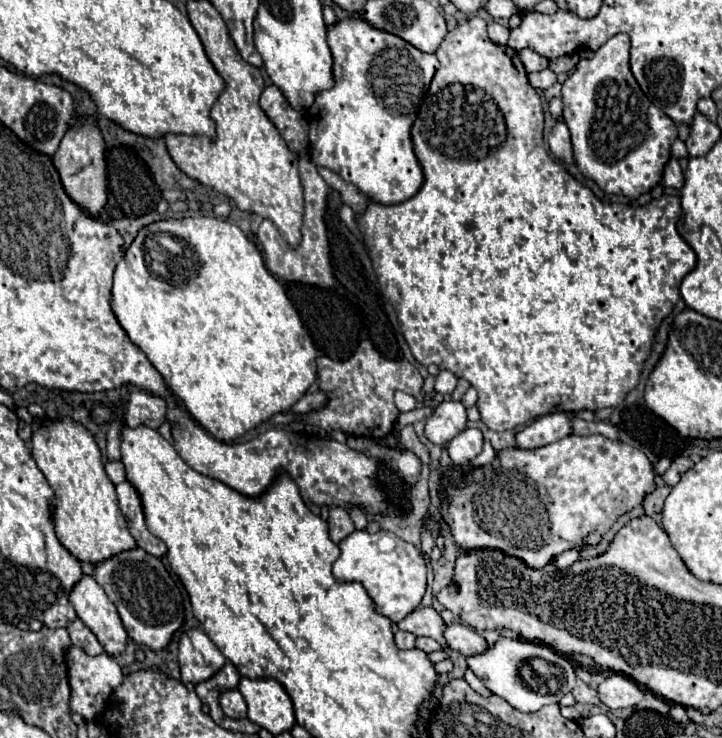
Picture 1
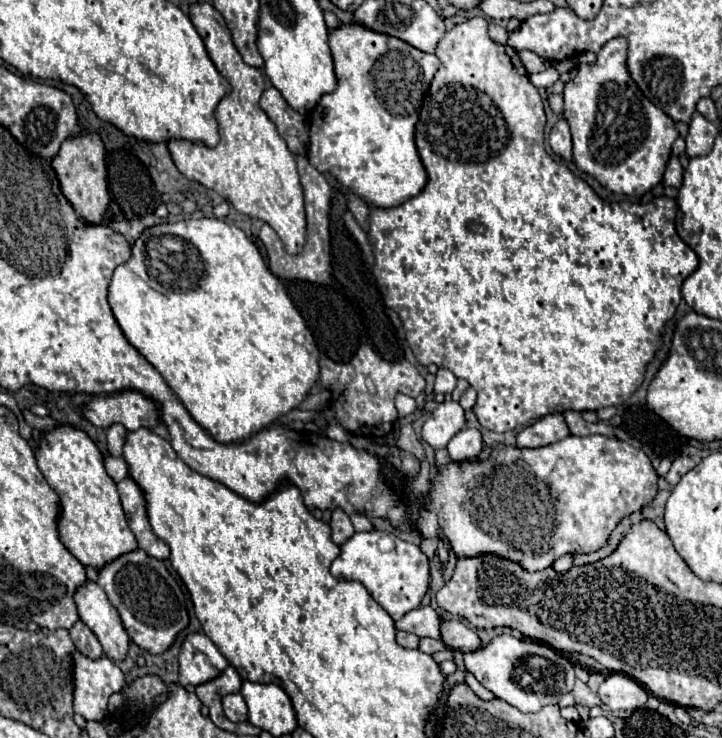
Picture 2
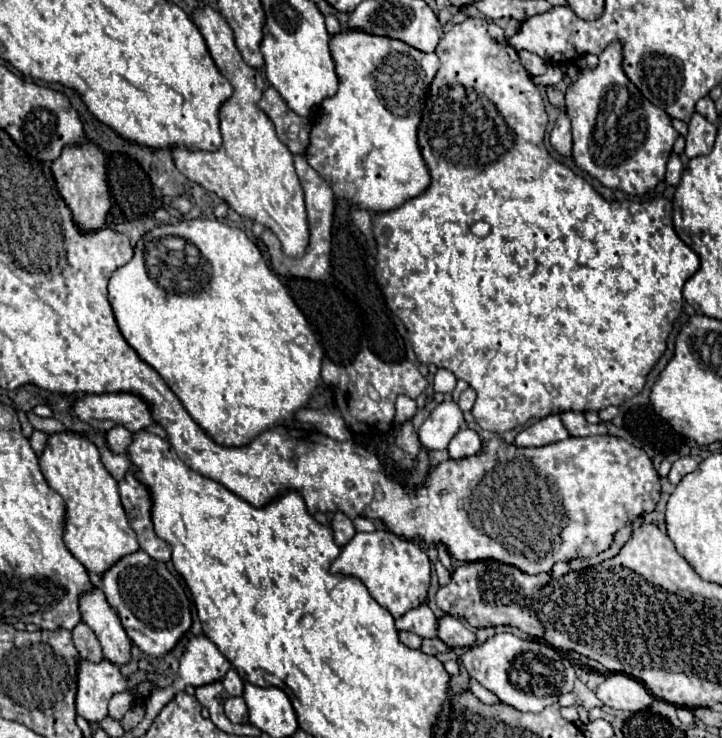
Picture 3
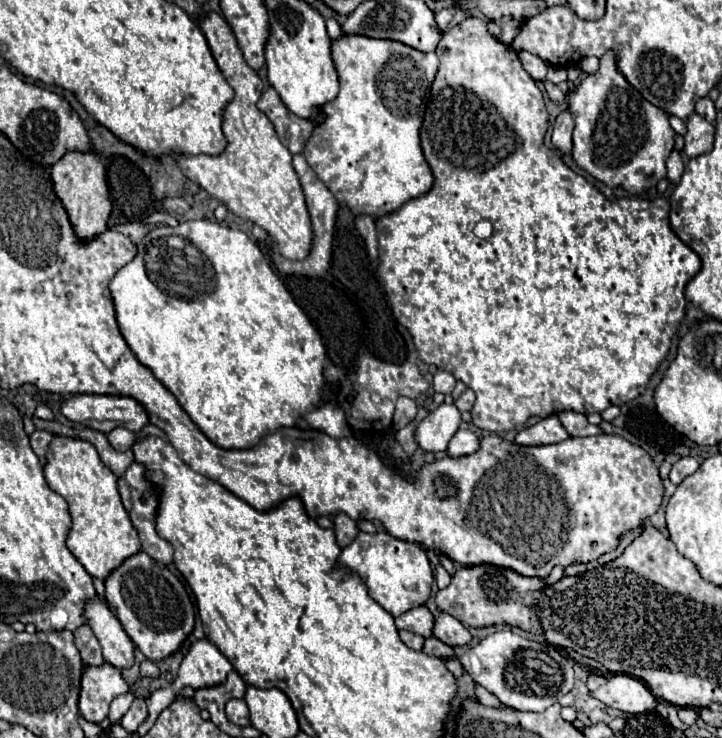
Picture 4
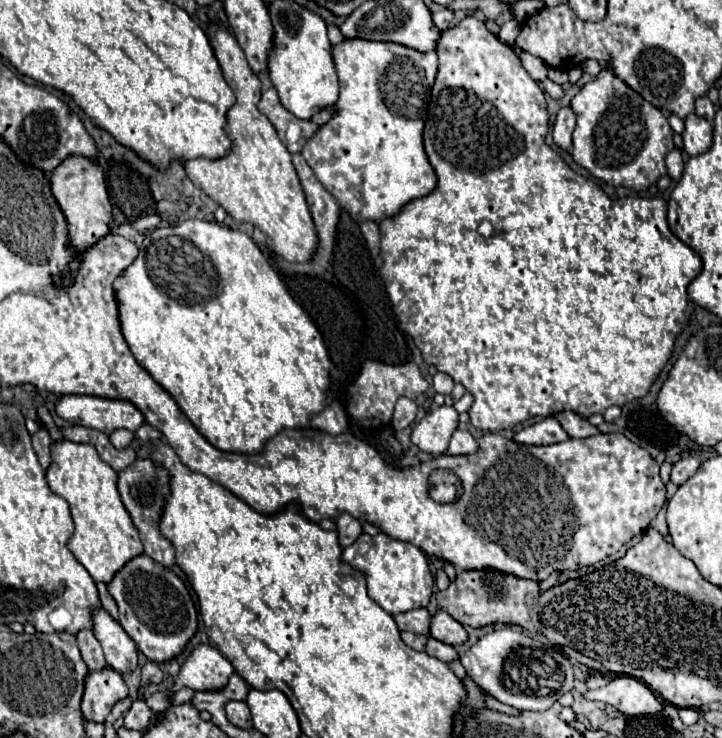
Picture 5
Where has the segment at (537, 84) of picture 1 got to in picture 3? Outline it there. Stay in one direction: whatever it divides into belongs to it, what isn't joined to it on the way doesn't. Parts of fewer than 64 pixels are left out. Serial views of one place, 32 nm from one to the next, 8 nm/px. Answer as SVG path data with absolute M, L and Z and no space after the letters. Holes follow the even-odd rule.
M550 64L548 66L548 70L546 70L546 74L544 76L538 76L538 78L532 78L536 84L542 84L542 86L548 86L548 84L558 84L558 82L562 82L564 80L564 70L560 68L560 66L554 66L554 64Z

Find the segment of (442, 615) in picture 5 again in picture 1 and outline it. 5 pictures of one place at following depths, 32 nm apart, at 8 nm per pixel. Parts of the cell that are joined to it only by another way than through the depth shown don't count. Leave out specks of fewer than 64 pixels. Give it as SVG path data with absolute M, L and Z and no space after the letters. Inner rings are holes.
M460 622L446 624L444 638L446 638L448 646L452 650L462 652L462 656L470 656L470 654L476 654L476 652L484 652L484 648L486 648L484 638L480 638L472 628L468 628L468 626L460 624Z

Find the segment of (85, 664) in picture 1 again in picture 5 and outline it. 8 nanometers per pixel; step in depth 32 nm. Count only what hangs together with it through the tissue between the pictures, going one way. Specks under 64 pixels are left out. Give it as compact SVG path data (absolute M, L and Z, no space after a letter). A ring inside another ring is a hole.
M104 668L104 672L90 672L82 700L82 714L88 722L104 722L112 706L124 698L128 698L128 686L116 670Z

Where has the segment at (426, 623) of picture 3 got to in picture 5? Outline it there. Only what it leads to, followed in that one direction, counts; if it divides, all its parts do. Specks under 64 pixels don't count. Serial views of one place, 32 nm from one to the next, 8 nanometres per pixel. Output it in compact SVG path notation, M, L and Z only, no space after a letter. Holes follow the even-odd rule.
M424 608L396 614L394 620L400 630L410 630L416 634L428 634L428 630L430 630L430 614Z

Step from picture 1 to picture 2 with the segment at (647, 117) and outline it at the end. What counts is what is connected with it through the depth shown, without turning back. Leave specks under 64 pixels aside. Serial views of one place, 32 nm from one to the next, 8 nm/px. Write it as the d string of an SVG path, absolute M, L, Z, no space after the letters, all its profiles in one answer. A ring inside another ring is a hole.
M616 38L610 40L598 54L596 64L580 64L576 76L564 88L564 116L570 124L572 142L574 142L574 162L576 166L594 176L604 188L640 198L648 190L652 190L658 182L662 182L666 162L672 154L672 144L678 138L678 130L674 128L674 120L660 108L656 108L634 84L626 70L626 40Z

